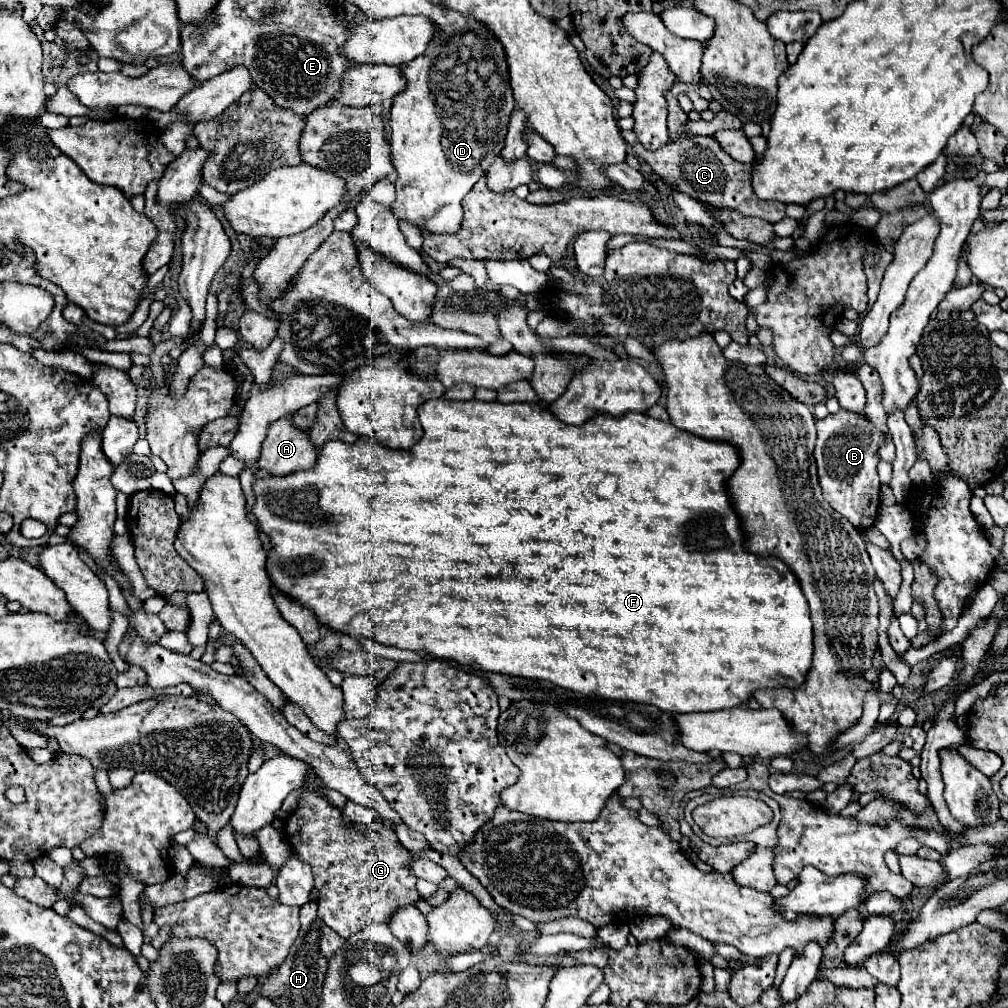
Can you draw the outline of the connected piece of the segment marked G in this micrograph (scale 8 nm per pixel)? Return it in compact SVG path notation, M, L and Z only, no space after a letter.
M316 792L302 794L298 810L286 822L284 836L294 852L312 866L314 886L320 894L318 916L342 938L360 932L372 920L388 922L398 906L404 906L406 902L416 904L420 900L420 894L414 888L414 874L408 872L414 858L400 846L396 834L390 828L384 828L384 834L380 834L382 850L378 850L372 834L358 834L356 830L346 828L342 812Z

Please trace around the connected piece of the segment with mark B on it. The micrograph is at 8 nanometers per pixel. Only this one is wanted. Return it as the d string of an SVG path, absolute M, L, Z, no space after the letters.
M846 410L816 420L816 430L818 440L814 458L818 464L818 480L826 502L836 512L846 516L858 530L868 530L874 526L880 510L880 478L876 466L880 460L878 446L884 438L882 432L862 414L846 414Z

